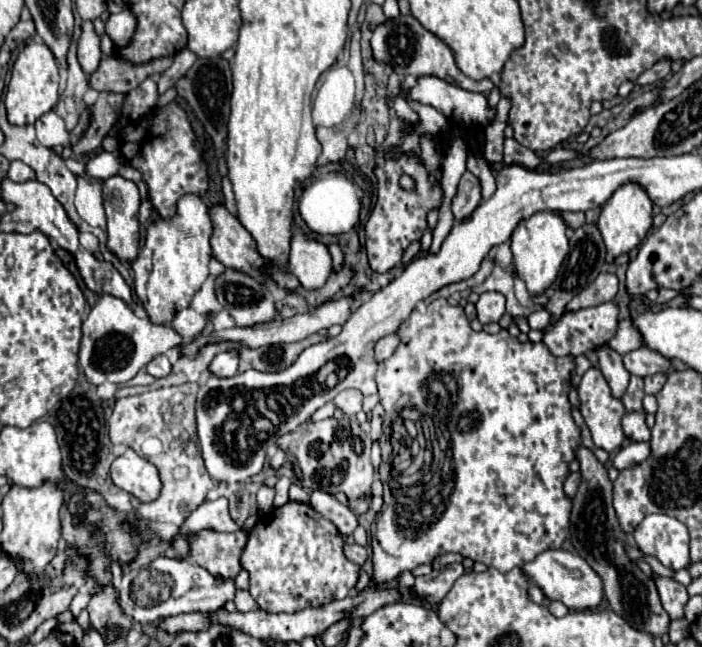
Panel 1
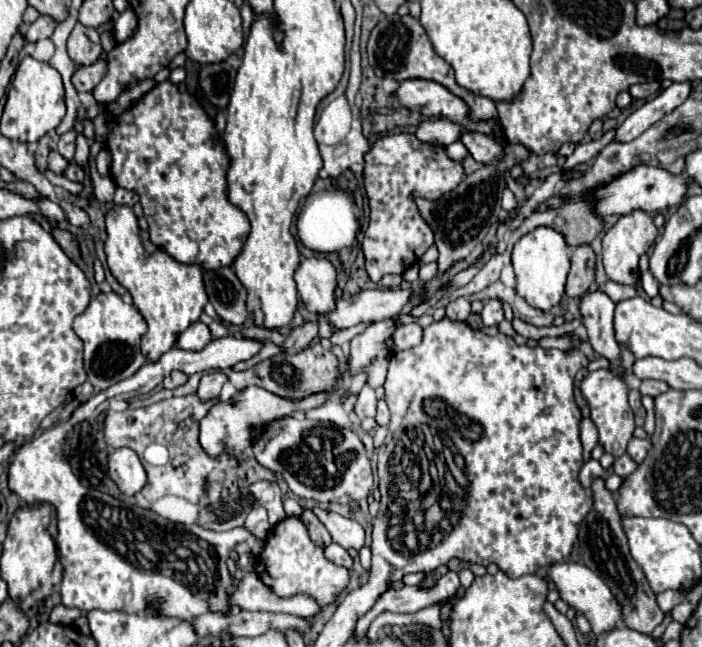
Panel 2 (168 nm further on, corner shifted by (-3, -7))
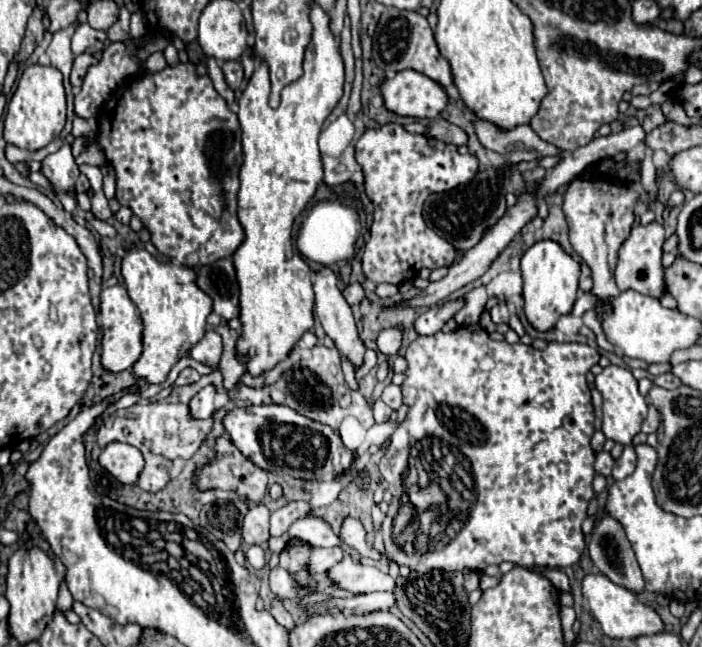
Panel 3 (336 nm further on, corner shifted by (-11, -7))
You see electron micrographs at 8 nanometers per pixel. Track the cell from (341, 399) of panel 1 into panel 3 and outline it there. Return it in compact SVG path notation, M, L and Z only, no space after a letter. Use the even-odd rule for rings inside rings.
M376 400L376 402L372 404L372 412L374 412L374 420L376 420L378 424L388 422L388 418L390 418L390 414L392 414L392 410L390 410L382 400Z

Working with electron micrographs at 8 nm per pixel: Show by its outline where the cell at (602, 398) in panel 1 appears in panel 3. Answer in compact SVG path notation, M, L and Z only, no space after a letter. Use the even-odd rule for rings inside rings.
M608 366L602 370L602 374L596 376L596 390L602 394L602 400L604 400L602 432L606 434L606 438L610 438L622 446L630 446L632 438L640 432L642 420L646 418L646 412L648 412L646 398L638 392L636 378L632 376L632 372L628 368Z

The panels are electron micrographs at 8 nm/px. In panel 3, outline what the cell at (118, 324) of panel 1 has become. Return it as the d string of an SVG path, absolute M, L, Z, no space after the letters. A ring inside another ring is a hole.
M116 284L112 288L104 288L100 294L100 314L98 314L100 326L102 326L102 366L108 372L124 372L136 364L136 358L142 354L142 332L144 324L140 322L140 314L130 300L124 286Z

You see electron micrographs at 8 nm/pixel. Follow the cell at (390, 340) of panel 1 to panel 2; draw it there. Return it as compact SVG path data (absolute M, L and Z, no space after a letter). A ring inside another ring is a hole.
M414 322L396 328L396 332L394 332L394 352L408 350L408 348L420 344L422 332L424 332L424 328L420 324L414 324Z

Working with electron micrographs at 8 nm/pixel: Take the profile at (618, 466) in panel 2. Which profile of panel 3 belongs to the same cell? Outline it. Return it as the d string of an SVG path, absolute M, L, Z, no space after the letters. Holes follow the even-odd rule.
M626 446L624 452L622 452L622 456L614 464L612 478L614 480L624 480L626 476L632 474L634 468L636 468L636 452L634 452L634 446Z

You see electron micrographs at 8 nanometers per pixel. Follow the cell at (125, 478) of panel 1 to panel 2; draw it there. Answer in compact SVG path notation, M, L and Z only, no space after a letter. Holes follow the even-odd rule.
M116 448L108 454L108 476L126 496L138 494L148 482L140 458L130 448Z

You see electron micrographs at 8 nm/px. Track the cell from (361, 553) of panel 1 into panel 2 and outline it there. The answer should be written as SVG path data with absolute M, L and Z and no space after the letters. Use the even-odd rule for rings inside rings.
M338 544L326 546L326 548L324 548L324 556L326 556L330 562L334 562L336 566L352 568L352 558L350 558L350 554L348 554L342 546L338 546Z

